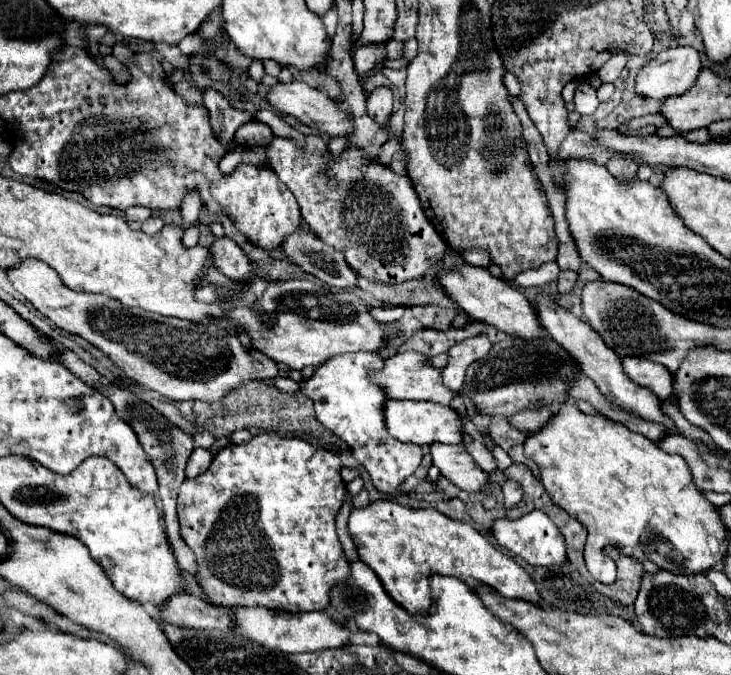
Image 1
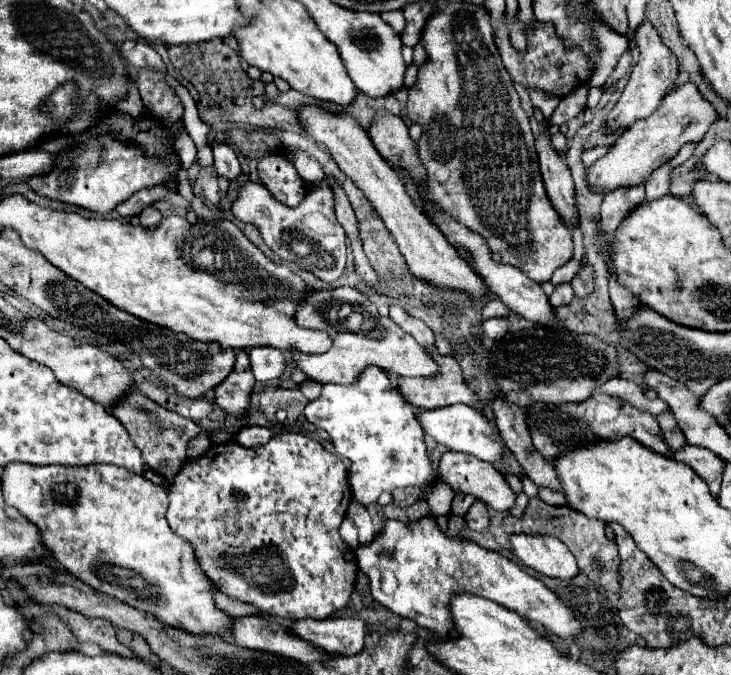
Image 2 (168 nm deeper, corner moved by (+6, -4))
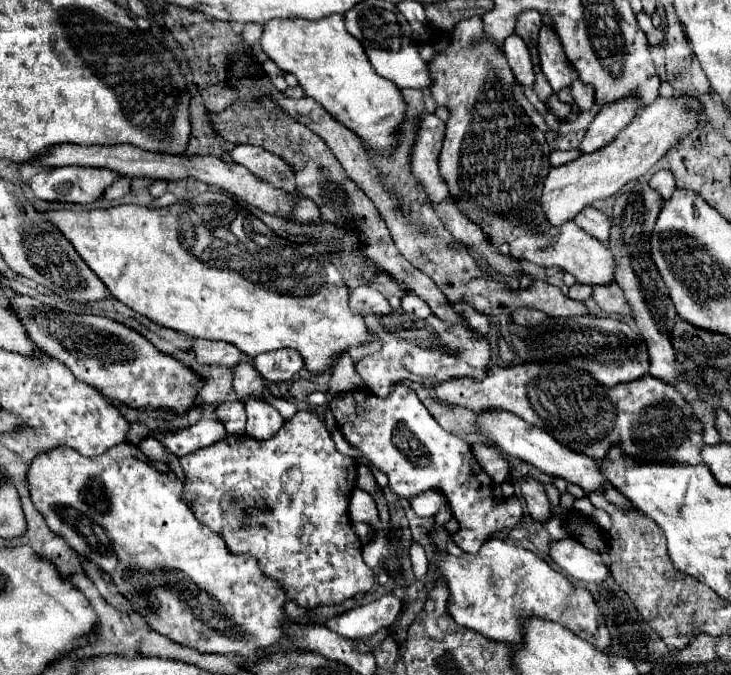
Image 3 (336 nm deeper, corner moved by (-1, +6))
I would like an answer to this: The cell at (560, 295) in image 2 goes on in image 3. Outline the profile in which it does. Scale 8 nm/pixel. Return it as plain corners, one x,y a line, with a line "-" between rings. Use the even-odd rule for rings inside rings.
573,284
573,286
569,288
569,298
573,298
573,300
585,302
589,296
591,296
591,286
585,286
585,284

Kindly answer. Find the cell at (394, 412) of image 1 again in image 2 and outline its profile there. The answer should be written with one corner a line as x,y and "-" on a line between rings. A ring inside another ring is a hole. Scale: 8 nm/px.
454,404
454,406
422,412
422,414
418,414
418,422
420,422
424,434
432,436
438,444
448,446
450,450
466,452
466,454
478,456
480,460
488,460
488,462
504,460
506,448
502,444
496,424
490,418
486,418
482,412
478,412
466,404

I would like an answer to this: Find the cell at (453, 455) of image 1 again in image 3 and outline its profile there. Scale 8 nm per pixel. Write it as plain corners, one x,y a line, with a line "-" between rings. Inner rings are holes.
523,478
519,484
517,484
525,504
527,504
527,512
537,520
537,522
543,522
549,518
549,510
551,510
551,504
545,496
545,490
543,490
543,484
539,484
537,480
533,478

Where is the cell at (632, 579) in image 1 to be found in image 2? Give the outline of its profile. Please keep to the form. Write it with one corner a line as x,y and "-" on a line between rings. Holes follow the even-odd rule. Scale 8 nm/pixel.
540,498
530,500
530,506
522,518
506,516
504,518
504,530
510,534
550,534
558,540
562,540
568,550
576,556
580,572
590,576
594,582
604,586
606,590
618,592
618,548
614,540
608,540
604,534
606,524
598,518
588,518
576,510
570,510
568,506
556,508
556,506
542,506

